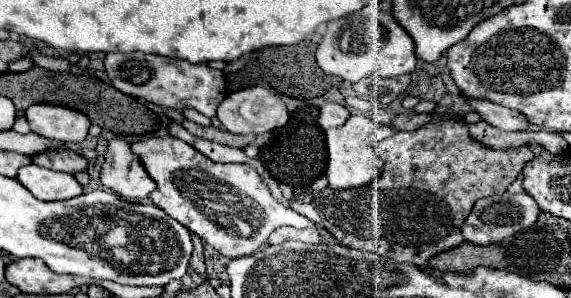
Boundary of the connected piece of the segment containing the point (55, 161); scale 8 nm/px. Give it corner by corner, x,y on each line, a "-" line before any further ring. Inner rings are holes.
46,150
44,154
36,154
36,158
32,158
34,164
50,168
50,170
60,170
60,172
68,172
74,174
78,170
86,170
88,160
80,158
80,154
76,154
74,150

